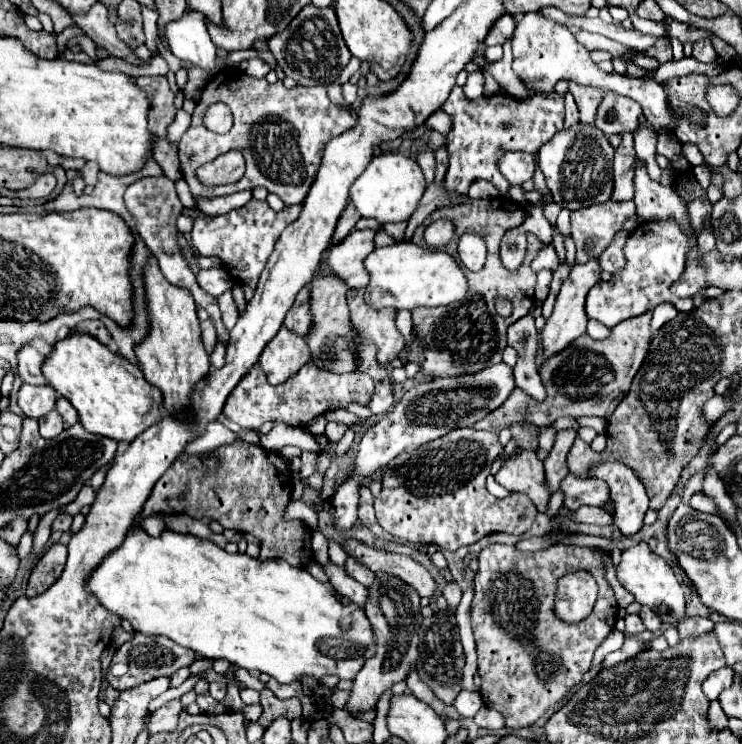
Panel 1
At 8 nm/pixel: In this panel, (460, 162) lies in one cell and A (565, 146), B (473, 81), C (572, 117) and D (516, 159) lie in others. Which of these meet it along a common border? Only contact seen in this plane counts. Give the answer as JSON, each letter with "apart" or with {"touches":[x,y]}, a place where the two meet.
{"A":{"touches":[549,139]},"B":{"touches":[470,98]},"C":{"touches":[564,111]},"D":{"touches":[505,153]}}

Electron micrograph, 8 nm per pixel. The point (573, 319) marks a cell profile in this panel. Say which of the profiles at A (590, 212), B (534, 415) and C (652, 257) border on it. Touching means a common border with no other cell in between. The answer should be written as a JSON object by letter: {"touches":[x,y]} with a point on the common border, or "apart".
{"A":{"touches":[586,262]},"B":{"touches":[565,347]},"C":{"touches":[586,296]}}

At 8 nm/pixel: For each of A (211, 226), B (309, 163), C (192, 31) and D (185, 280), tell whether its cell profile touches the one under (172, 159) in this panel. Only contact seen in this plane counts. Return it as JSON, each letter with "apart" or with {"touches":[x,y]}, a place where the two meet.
{"A":"apart","B":{"touches":[179,161]},"C":"apart","D":{"touches":[168,178]}}

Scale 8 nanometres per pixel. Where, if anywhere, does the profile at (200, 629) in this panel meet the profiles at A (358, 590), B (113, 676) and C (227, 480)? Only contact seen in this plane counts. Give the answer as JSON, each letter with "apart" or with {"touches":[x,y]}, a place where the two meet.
{"A":{"touches":[344,595]},"B":{"touches":[170,639]},"C":{"touches":[282,559]}}

